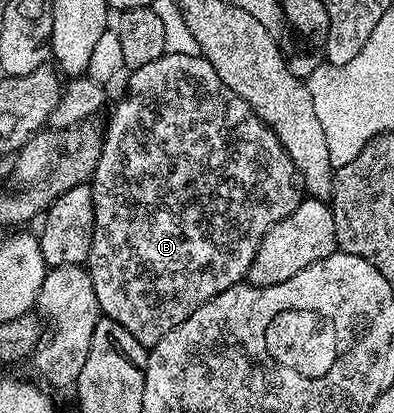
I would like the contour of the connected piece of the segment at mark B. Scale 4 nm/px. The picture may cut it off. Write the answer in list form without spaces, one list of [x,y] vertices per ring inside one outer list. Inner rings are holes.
[[[165,52],[160,58],[151,60],[150,64],[131,71],[127,76],[128,91],[116,106],[116,115],[108,126],[108,135],[102,138],[98,164],[90,179],[94,196],[94,240],[88,253],[86,269],[92,277],[101,315],[116,321],[126,328],[126,332],[130,332],[130,336],[134,336],[134,340],[151,348],[158,344],[158,340],[162,340],[162,336],[166,336],[166,332],[178,328],[178,324],[182,324],[182,320],[189,318],[199,306],[247,279],[250,264],[266,232],[270,232],[278,220],[290,216],[290,212],[296,210],[302,201],[302,187],[294,164],[286,148],[282,148],[278,136],[274,136],[270,127],[255,114],[250,104],[246,104],[246,100],[242,100],[242,96],[238,96],[238,92],[233,92],[218,77],[218,72],[214,72],[214,64],[210,64],[203,54],[178,55]]]

